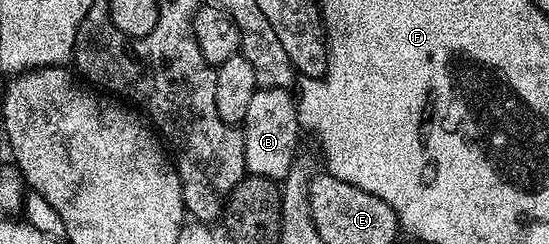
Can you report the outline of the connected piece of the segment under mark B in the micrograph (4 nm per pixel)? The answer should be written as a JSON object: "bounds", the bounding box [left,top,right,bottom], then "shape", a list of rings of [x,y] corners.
{"bounds":[242,87,300,181],"shape":[[[260,87],[248,103],[242,130],[245,135],[245,165],[251,176],[282,181],[294,165],[294,159],[298,155],[296,141],[300,118],[297,102],[291,95],[287,89]]]}

